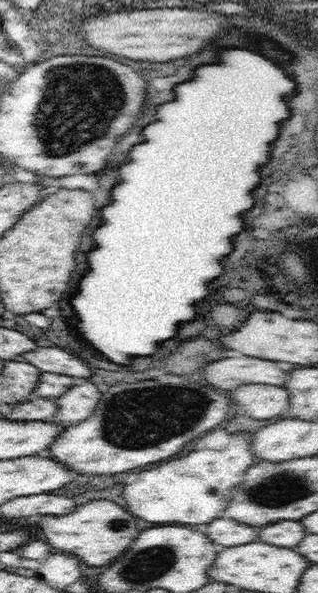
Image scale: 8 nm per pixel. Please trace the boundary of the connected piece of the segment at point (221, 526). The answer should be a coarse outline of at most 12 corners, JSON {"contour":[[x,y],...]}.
{"contour":[[218,518],[195,527],[219,548],[258,541],[258,528]]}

